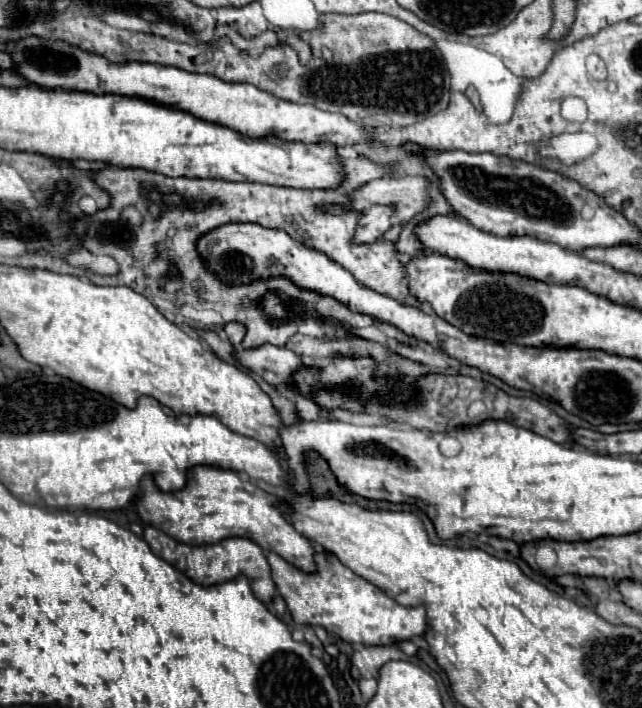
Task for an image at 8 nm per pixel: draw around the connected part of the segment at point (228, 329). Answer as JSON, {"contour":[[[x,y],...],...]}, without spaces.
{"contour":[[[227,323],[223,329],[225,329],[225,335],[227,335],[229,343],[231,343],[235,349],[239,349],[239,345],[241,345],[241,341],[243,341],[243,337],[245,337],[245,327],[243,327],[241,323]]]}

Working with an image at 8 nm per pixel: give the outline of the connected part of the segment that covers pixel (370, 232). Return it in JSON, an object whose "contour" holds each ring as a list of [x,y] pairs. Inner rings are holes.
{"contour":[[[373,205],[359,221],[355,241],[359,243],[371,243],[377,237],[381,237],[393,223],[395,211],[389,205]]]}

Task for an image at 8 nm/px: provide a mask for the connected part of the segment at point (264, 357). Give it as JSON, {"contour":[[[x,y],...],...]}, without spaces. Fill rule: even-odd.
{"contour":[[[261,345],[257,349],[245,349],[241,353],[235,353],[235,357],[261,375],[269,385],[293,385],[293,373],[301,367],[305,367],[301,355],[289,351],[287,347],[275,347],[275,345]]]}

